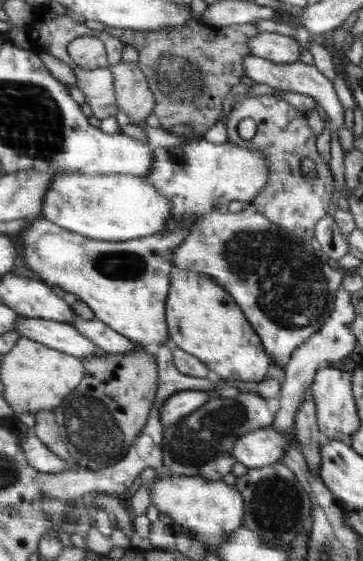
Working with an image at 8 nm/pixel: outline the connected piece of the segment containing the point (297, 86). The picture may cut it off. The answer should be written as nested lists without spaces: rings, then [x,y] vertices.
[[[251,54],[249,58],[243,60],[243,65],[245,65],[247,78],[251,78],[255,83],[268,84],[275,89],[281,89],[283,91],[308,94],[309,96],[312,96],[327,113],[333,129],[339,129],[345,126],[344,108],[337,98],[333,83],[317,69],[316,64],[310,65],[301,60],[292,63],[276,63]]]

